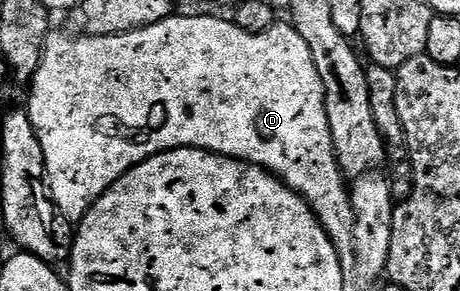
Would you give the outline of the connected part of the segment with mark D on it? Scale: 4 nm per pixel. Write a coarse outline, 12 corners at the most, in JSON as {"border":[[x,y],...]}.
{"border":[[292,23],[54,31],[27,111],[63,218],[173,148],[274,173],[353,272]]}

